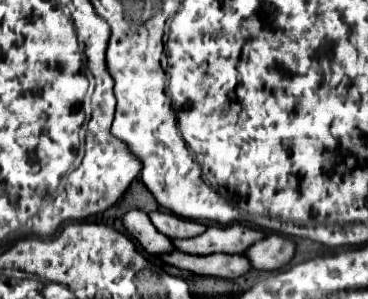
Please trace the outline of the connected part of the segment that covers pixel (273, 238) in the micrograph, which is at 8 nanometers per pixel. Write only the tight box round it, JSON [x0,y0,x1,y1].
[246,234,296,270]

